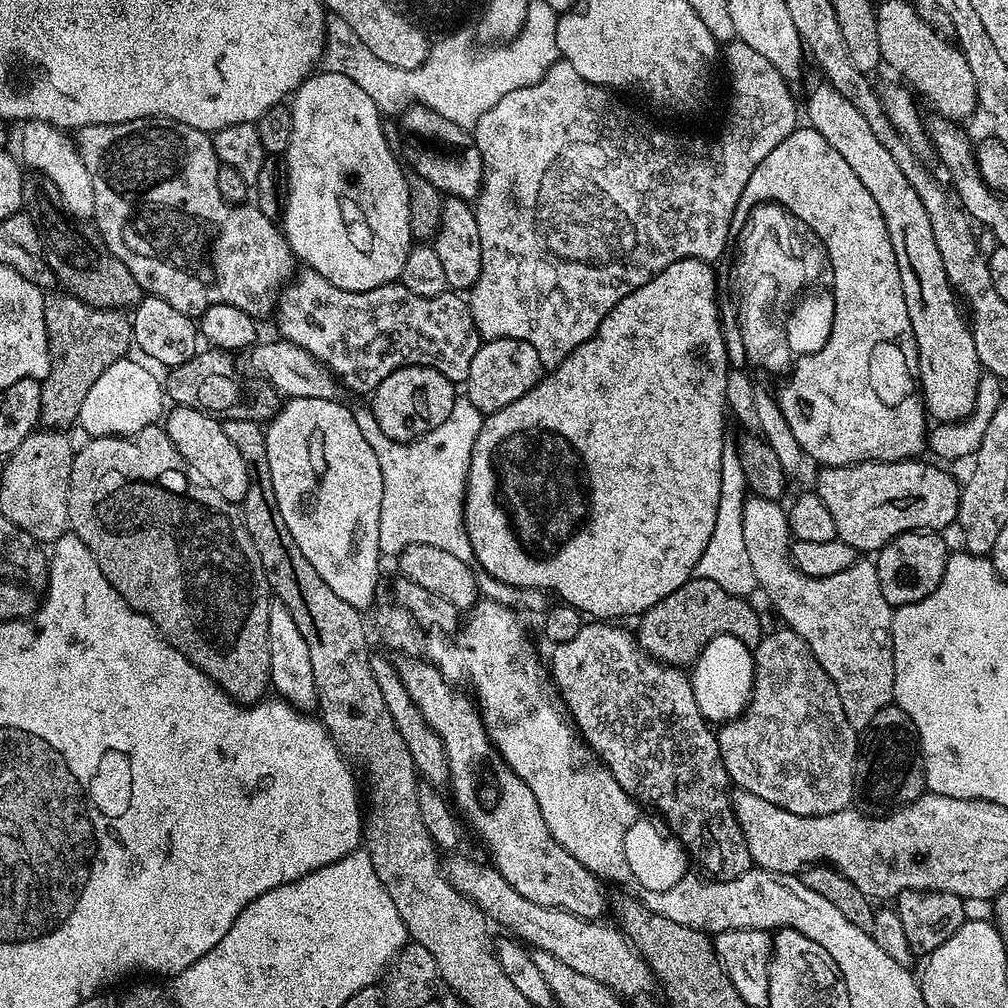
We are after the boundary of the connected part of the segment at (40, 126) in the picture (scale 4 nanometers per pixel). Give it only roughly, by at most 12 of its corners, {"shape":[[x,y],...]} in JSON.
{"shape":[[37,120],[19,159],[53,182],[74,218],[91,217],[94,186],[73,137]]}

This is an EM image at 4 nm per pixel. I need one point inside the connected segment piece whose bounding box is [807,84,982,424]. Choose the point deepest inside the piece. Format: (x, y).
(950, 371)

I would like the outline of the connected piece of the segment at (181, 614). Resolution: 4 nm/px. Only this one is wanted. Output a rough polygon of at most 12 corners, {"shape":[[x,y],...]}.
{"shape":[[159,423],[79,445],[68,526],[237,704],[274,599]]}

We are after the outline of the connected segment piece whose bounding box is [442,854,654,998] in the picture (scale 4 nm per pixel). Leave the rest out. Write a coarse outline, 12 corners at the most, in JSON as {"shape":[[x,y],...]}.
{"shape":[[491,863],[444,875],[531,949],[621,997],[654,977],[619,927],[538,906]]}

